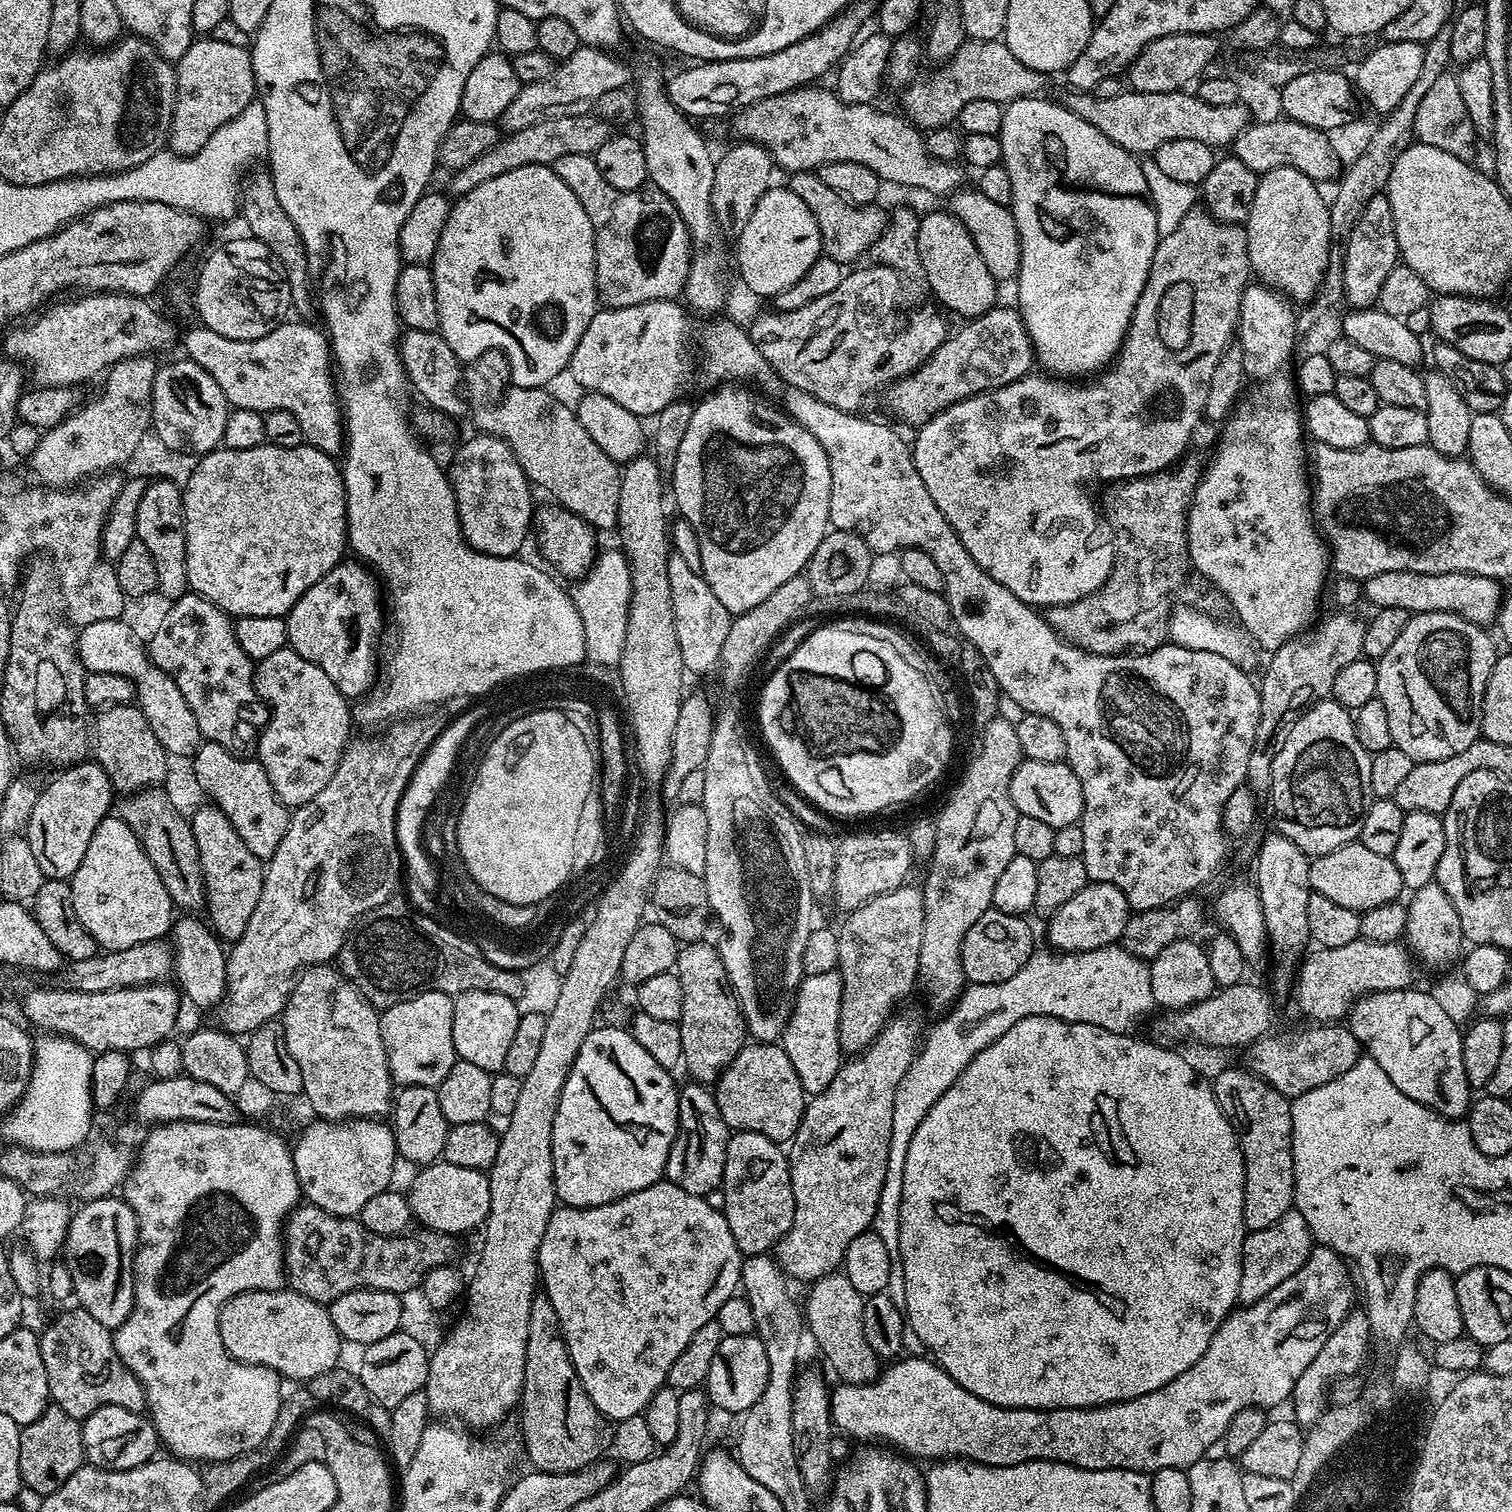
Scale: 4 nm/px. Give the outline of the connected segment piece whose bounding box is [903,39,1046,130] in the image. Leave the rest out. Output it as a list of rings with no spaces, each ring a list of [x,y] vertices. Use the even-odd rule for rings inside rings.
[[[1003,39],[966,42],[949,60],[933,68],[936,69],[925,76],[917,75],[903,89],[903,115],[907,123],[917,130],[949,127],[962,106],[978,102],[978,98],[1007,106],[1014,100],[1033,97],[1037,93],[1036,88],[1042,87],[1046,80],[1045,73],[1022,63]]]

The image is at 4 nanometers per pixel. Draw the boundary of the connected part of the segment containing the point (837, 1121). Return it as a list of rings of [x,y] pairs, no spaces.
[[[899,1014],[893,1015],[888,1023],[884,1025],[884,1029],[876,1036],[874,1043],[868,1048],[865,1048],[863,1052],[845,1059],[843,1063],[841,1063],[838,1074],[830,1082],[830,1086],[826,1086],[826,1090],[815,1093],[815,1095],[807,1101],[804,1117],[790,1144],[790,1147],[792,1147],[792,1152],[790,1148],[790,1167],[792,1170],[792,1193],[794,1194],[794,1218],[792,1219],[790,1230],[781,1240],[777,1241],[774,1247],[774,1260],[789,1277],[791,1277],[790,1275],[797,1276],[800,1280],[811,1282],[813,1280],[820,1280],[822,1277],[827,1276],[829,1272],[837,1271],[837,1269],[841,1267],[844,1259],[844,1247],[850,1242],[854,1242],[854,1238],[858,1238],[858,1234],[862,1234],[871,1229],[872,1218],[876,1213],[878,1198],[882,1192],[882,1182],[884,1181],[886,1170],[888,1169],[888,1135],[892,1129],[894,1094],[896,1093],[898,1082],[902,1082],[906,1070],[912,1065],[916,1052],[916,1047],[914,1048],[915,1044],[915,1022],[908,1016],[899,1016]]]

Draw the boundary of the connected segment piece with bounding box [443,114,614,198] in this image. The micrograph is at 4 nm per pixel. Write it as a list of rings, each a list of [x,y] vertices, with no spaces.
[[[595,114],[587,116],[563,116],[553,120],[543,120],[534,126],[526,126],[517,132],[507,133],[486,154],[478,154],[470,166],[462,166],[457,172],[447,173],[448,181],[445,182],[443,191],[449,197],[459,198],[465,196],[474,186],[482,186],[482,182],[490,182],[490,178],[498,178],[498,174],[506,174],[510,170],[518,170],[518,166],[530,166],[531,164],[551,165],[558,162],[565,154],[582,154],[592,156],[598,146],[612,139],[614,135],[613,125],[607,124]]]

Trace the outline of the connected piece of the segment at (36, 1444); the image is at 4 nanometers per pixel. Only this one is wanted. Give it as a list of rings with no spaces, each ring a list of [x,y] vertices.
[[[49,1406],[34,1422],[23,1425],[20,1430],[20,1479],[23,1487],[37,1492],[43,1498],[54,1494],[79,1468],[85,1467],[84,1430],[81,1421],[66,1410]]]

